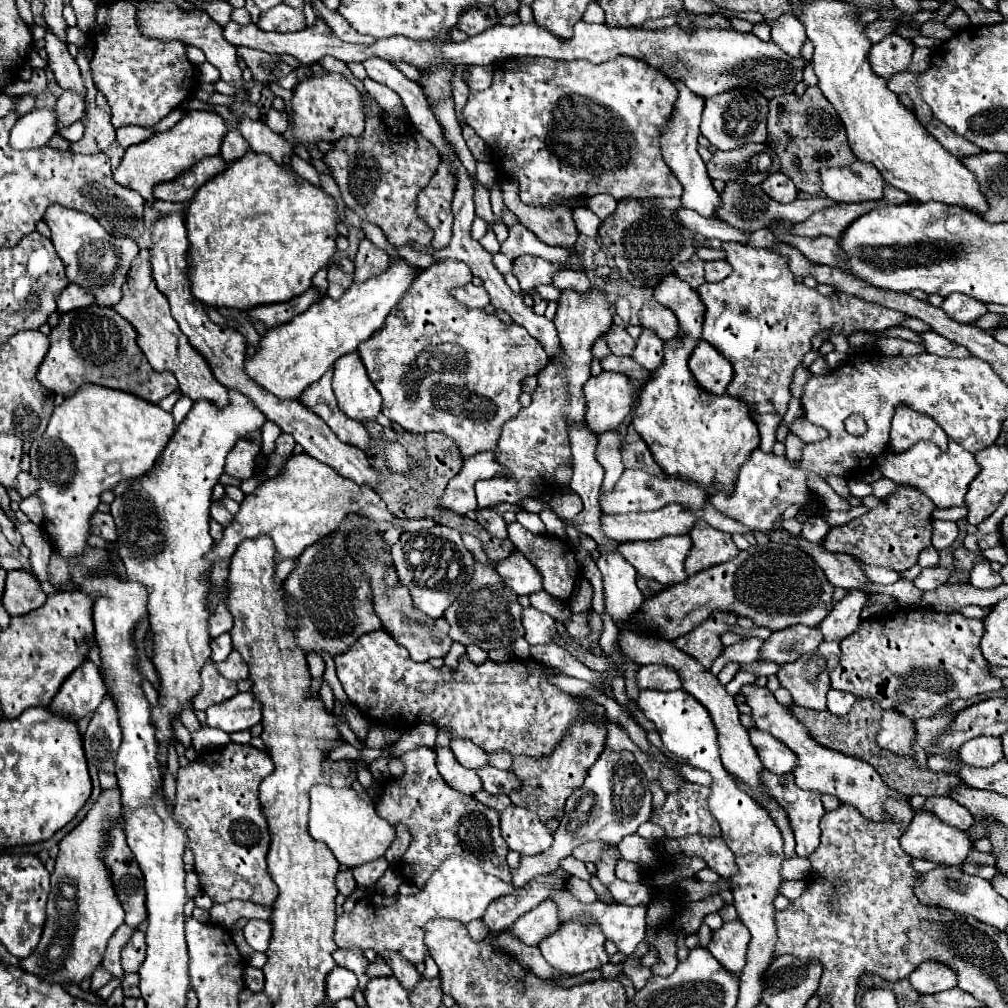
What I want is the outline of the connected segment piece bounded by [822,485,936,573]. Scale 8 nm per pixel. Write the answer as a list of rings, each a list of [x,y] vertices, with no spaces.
[[[898,485],[896,493],[882,499],[882,503],[876,509],[870,509],[866,515],[852,519],[846,525],[832,527],[822,545],[828,551],[854,553],[866,565],[888,567],[902,573],[910,569],[912,565],[916,565],[922,549],[932,545],[930,539],[932,539],[932,511],[934,509],[936,505],[928,497],[924,497],[924,493],[918,493],[912,487]]]

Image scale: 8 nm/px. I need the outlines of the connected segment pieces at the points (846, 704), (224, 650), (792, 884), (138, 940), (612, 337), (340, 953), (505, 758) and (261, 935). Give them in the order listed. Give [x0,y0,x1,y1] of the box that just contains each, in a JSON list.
[[828,689,856,715],[210,633,232,663],[780,881,806,901],[122,929,146,973],[606,325,636,357],[332,949,368,989],[490,751,512,771],[244,919,272,951]]

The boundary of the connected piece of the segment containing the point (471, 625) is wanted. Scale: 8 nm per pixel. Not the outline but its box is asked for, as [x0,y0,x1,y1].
[444,561,524,651]

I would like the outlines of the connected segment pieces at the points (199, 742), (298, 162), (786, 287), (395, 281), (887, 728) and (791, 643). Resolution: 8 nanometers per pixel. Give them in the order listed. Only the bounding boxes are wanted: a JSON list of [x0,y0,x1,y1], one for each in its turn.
[[192,727,230,751],[290,155,320,185],[696,243,906,453],[244,257,416,399],[878,711,914,755],[760,625,822,663]]

